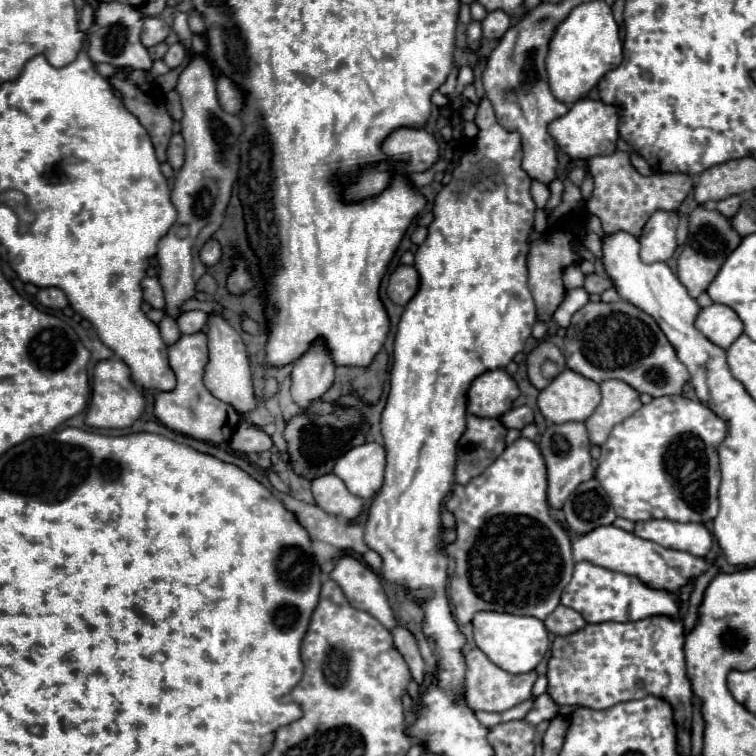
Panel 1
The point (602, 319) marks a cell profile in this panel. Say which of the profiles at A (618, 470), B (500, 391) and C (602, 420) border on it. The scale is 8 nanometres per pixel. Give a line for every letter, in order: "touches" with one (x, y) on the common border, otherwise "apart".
A: touches (667, 395)
B: apart
C: touches (623, 381)

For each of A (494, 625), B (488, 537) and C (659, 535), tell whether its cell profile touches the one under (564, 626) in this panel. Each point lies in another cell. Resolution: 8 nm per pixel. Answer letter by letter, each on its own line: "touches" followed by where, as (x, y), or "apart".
A: touches (545, 627)
B: touches (552, 611)
C: apart

